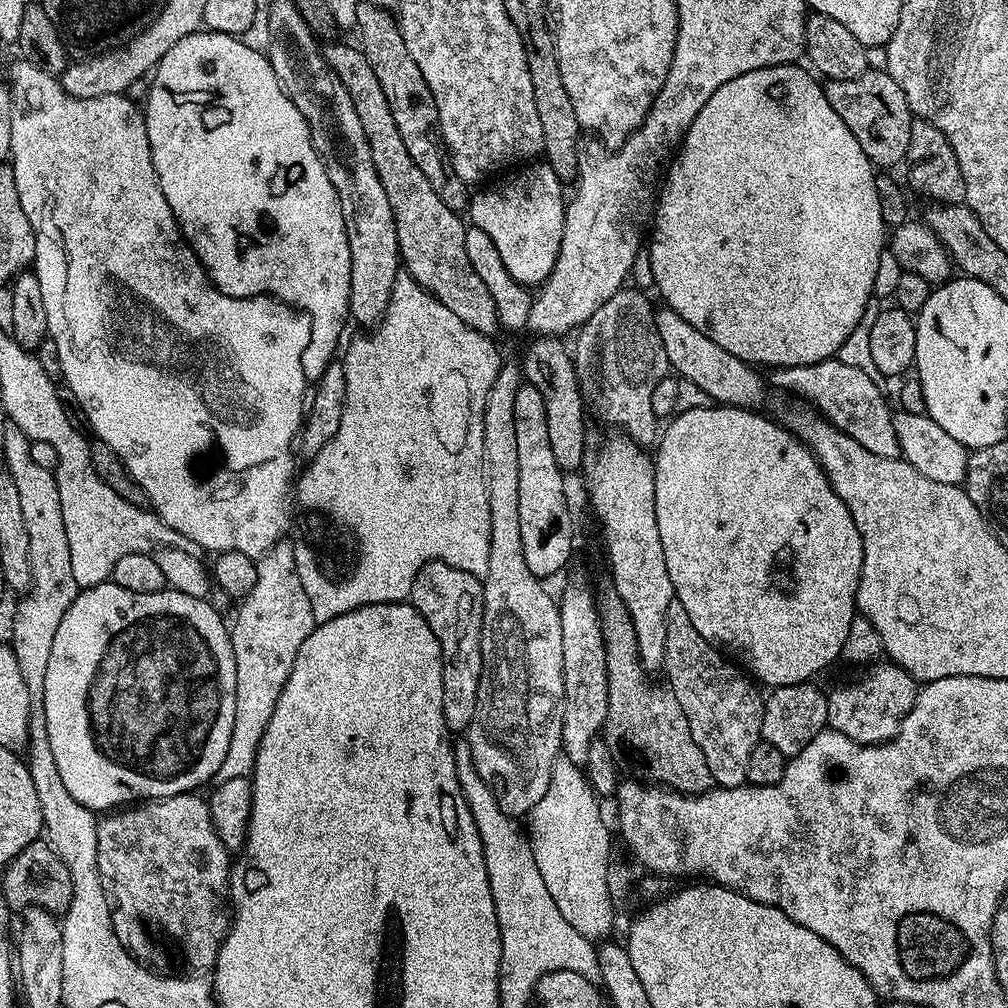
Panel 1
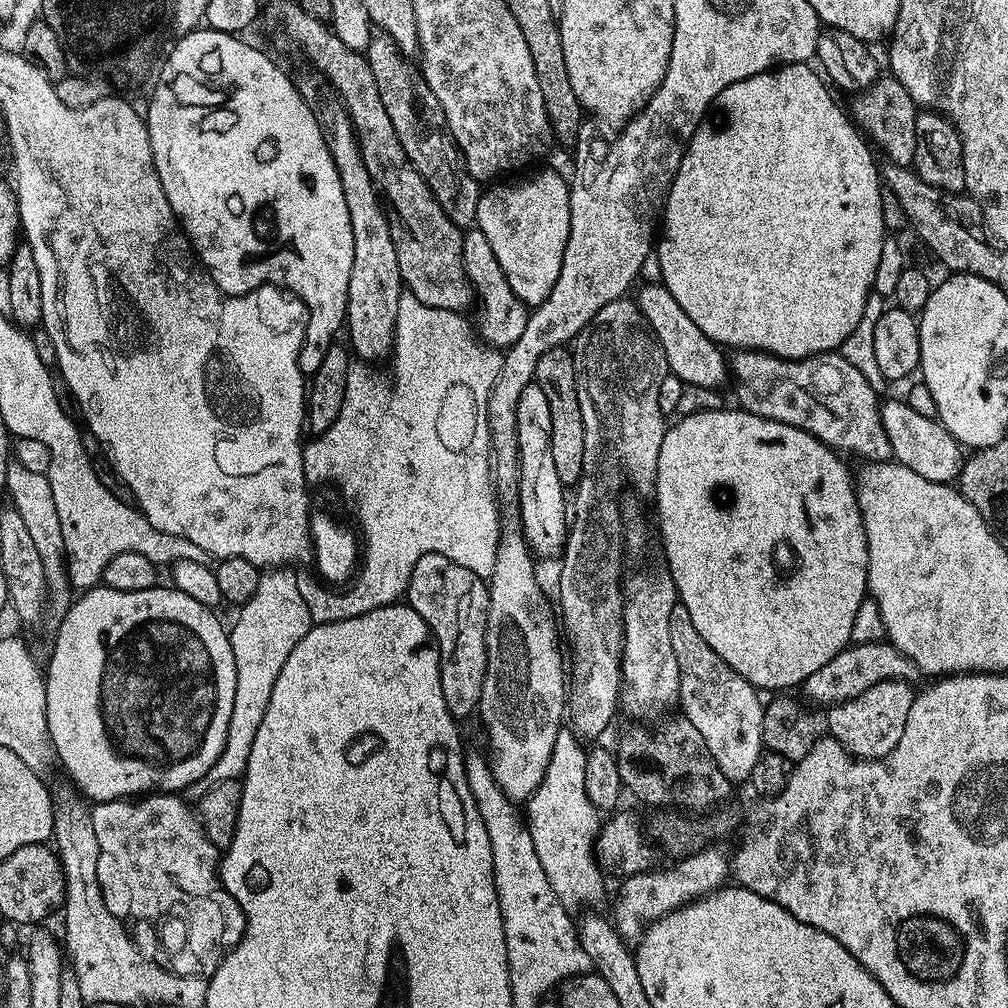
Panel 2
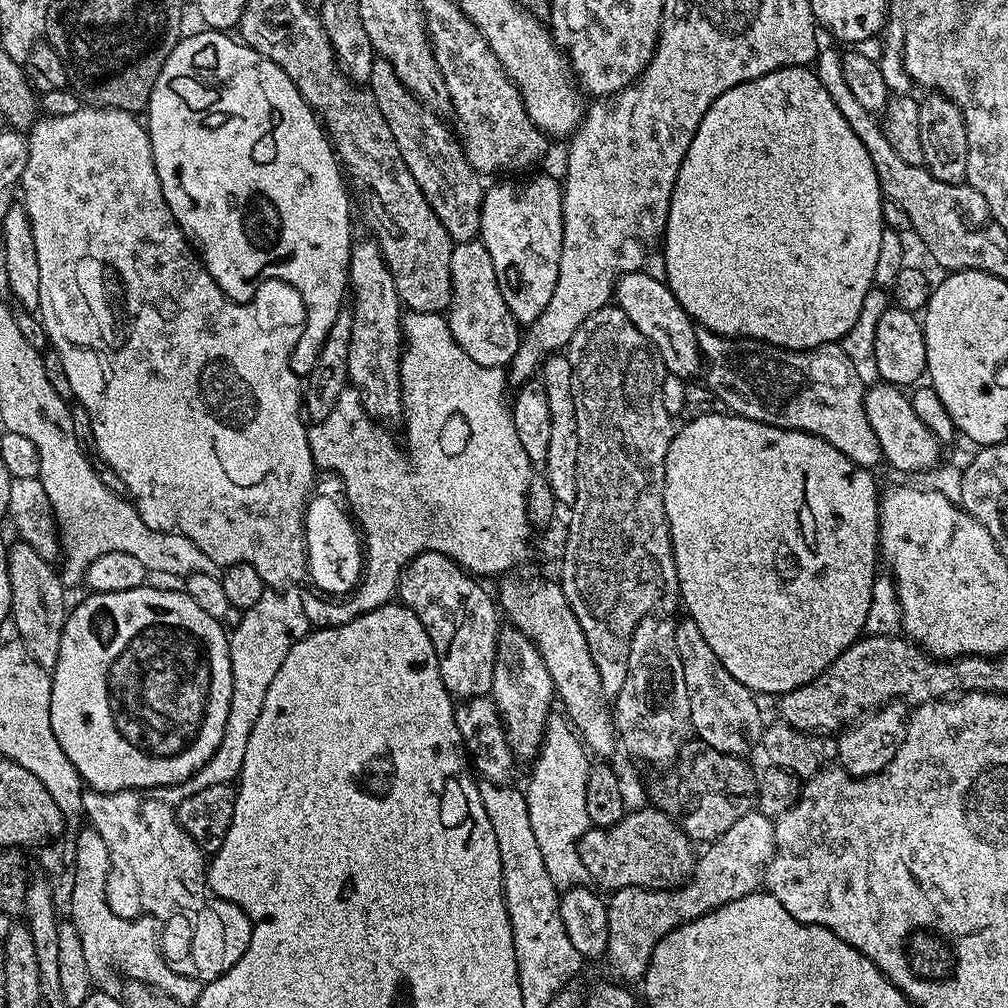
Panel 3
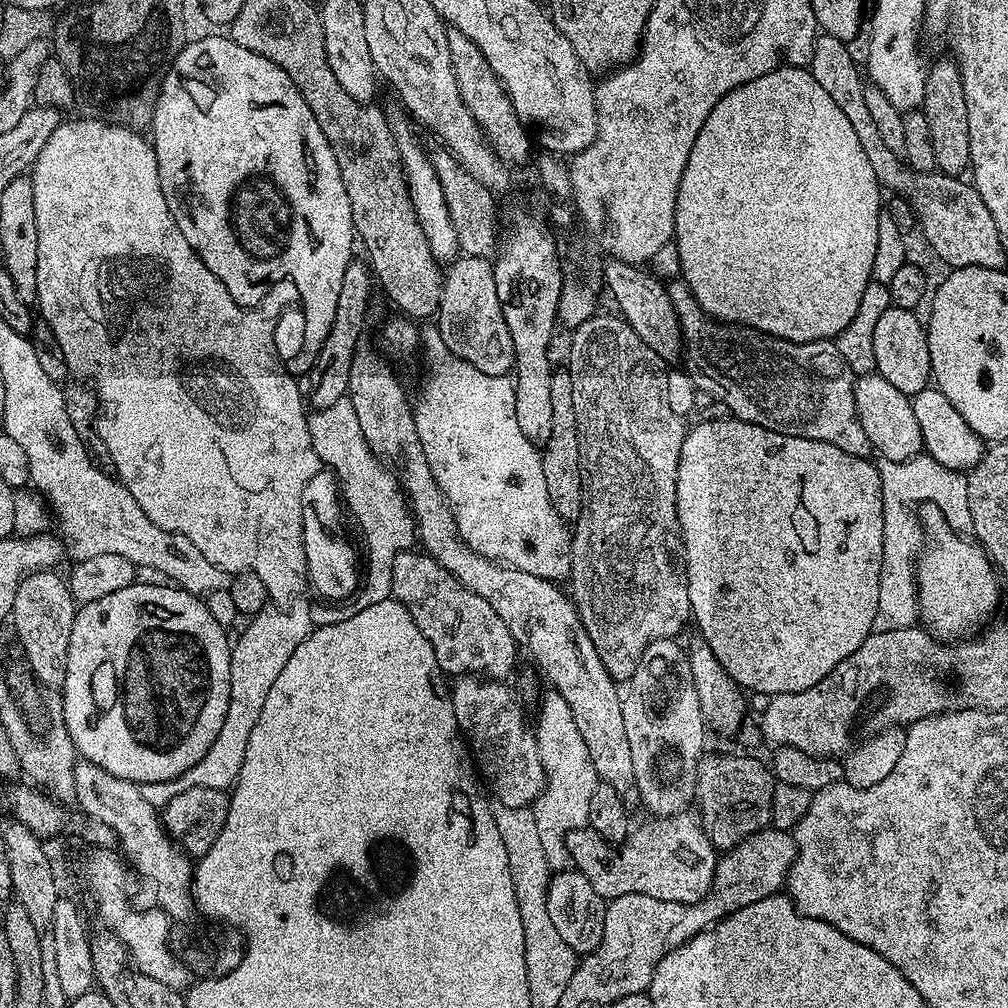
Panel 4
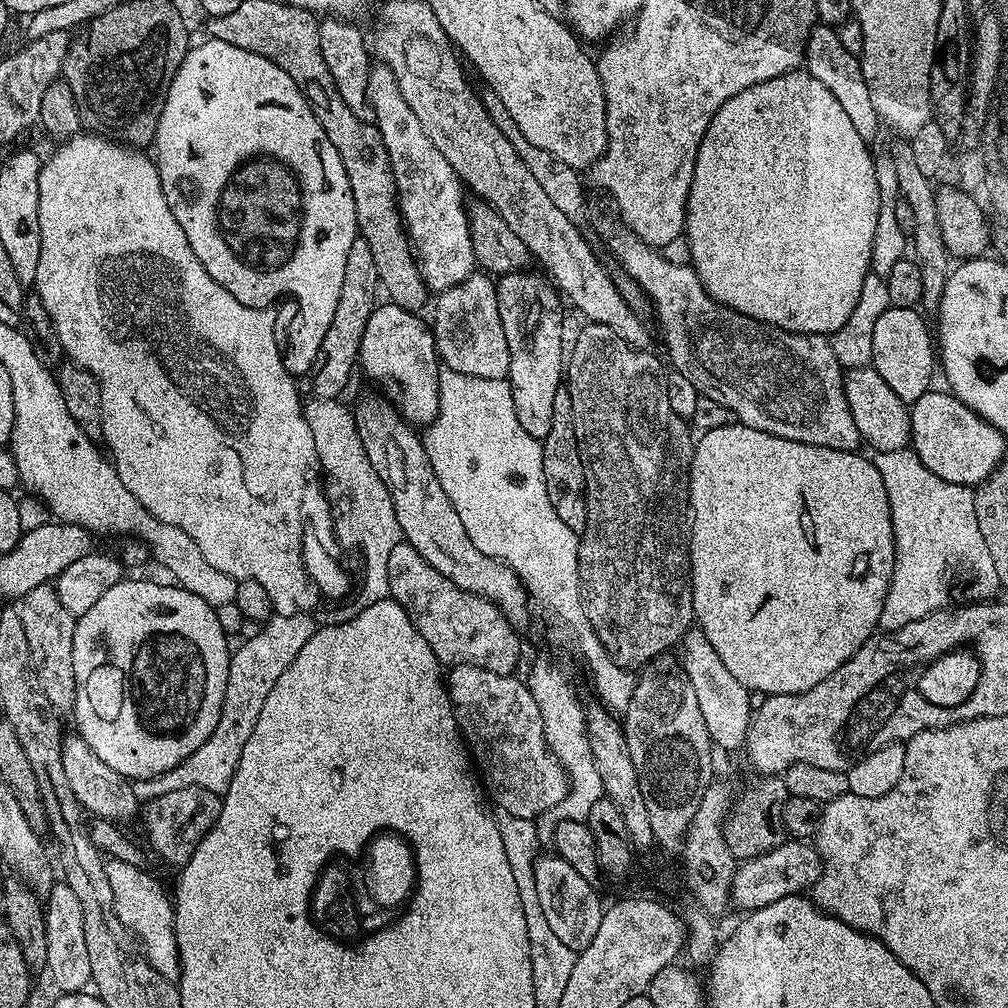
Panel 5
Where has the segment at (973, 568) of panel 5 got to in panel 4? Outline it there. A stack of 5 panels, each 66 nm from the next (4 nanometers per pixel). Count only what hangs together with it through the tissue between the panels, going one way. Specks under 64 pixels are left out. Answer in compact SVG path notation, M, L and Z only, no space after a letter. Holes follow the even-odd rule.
M926 454L912 456L902 463L881 457L876 463L879 472L879 482L882 484L883 500L883 558L878 584L878 609L874 614L873 631L885 633L887 631L902 630L913 627L919 617L919 604L916 594L915 559L923 548L925 535L923 525L914 518L912 508L919 506L933 506L939 509L947 524L961 534L969 533L973 526L973 518L969 506L969 484L967 475L959 469L942 466Z

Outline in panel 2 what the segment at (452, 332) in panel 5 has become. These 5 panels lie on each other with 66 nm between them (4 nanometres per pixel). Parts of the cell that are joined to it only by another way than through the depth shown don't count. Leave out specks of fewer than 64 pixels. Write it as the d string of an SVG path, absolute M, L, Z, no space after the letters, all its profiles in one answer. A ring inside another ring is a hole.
M472 226L463 233L463 238L462 262L478 304L480 300L479 335L485 345L497 350L507 350L514 342L518 342L518 338L522 338L522 330L526 330L529 309L516 297L514 290L510 290L510 282L506 282L502 266L498 266L498 258L494 258L494 250L490 247L486 234L482 234L480 228Z

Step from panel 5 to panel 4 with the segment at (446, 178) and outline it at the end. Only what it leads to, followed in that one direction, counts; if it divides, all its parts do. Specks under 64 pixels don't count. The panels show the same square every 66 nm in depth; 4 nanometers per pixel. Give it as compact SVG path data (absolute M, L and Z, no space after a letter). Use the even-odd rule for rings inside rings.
M403 107L388 108L386 115L388 125L396 139L400 161L404 167L404 177L408 183L410 202L414 206L414 214L422 226L422 234L426 234L426 242L432 251L432 257L437 262L451 262L456 259L458 249L456 246L456 235L454 234L454 222L450 222L450 210L446 210L446 198L442 198L442 182L438 182L438 174L432 165L432 157L420 145L416 137L413 121L410 119Z

